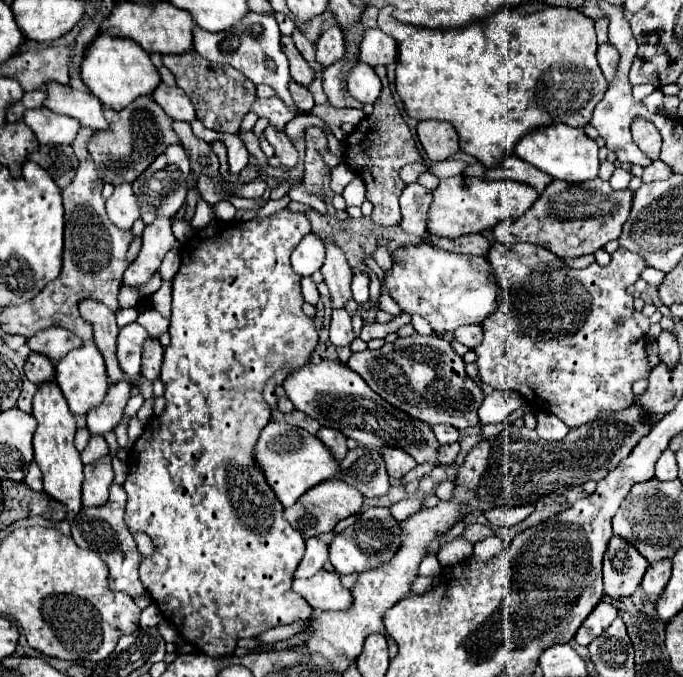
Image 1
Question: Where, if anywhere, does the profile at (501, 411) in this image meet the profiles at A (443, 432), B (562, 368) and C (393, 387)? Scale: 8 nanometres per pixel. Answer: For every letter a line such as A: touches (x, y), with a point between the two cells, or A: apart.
A: apart
B: touches (513, 390)
C: touches (479, 408)

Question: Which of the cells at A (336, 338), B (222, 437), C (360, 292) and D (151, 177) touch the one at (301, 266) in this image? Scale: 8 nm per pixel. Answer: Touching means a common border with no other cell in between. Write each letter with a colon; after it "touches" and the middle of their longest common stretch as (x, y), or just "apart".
A: apart
B: touches (291, 254)
C: apart
D: apart

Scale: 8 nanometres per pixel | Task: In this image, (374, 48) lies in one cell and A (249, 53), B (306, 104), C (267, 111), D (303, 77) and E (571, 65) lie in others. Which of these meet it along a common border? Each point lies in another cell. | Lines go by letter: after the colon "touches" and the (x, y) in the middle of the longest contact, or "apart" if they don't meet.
A: apart
B: apart
C: apart
D: apart
E: touches (393, 39)

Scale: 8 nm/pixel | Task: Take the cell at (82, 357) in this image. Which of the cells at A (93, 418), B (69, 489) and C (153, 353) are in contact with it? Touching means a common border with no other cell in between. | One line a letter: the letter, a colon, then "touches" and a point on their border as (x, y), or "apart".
A: touches (101, 402)
B: touches (64, 397)
C: apart

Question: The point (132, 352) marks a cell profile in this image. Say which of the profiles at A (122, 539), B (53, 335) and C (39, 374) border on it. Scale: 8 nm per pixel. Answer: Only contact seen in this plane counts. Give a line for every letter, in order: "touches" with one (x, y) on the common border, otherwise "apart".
A: apart
B: apart
C: apart

